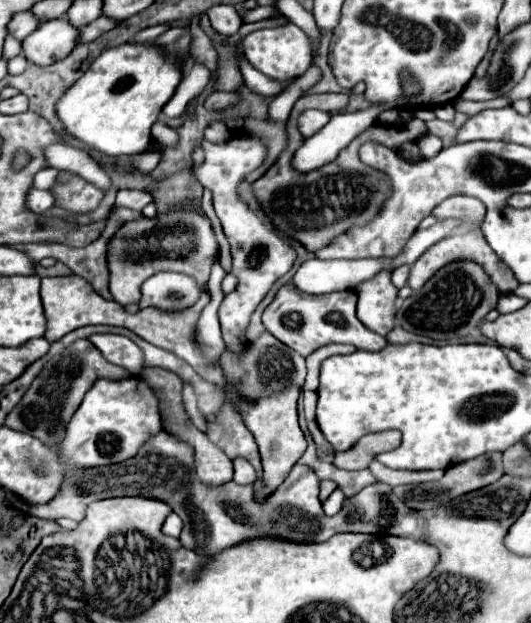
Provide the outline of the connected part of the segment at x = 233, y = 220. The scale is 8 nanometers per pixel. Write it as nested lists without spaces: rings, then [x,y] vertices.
[[[233,135],[227,143],[223,145],[213,145],[209,141],[201,143],[205,159],[197,169],[193,169],[193,177],[213,193],[213,207],[215,213],[223,225],[225,237],[231,245],[231,259],[233,259],[233,269],[231,273],[239,279],[237,287],[233,293],[225,295],[221,307],[219,307],[219,321],[221,321],[221,331],[223,331],[223,341],[225,347],[233,353],[243,353],[249,345],[245,337],[245,329],[249,327],[251,315],[255,307],[261,303],[261,299],[267,295],[271,285],[283,277],[293,261],[295,261],[295,251],[289,247],[289,243],[284,236],[275,229],[265,229],[261,221],[255,217],[255,213],[239,201],[235,189],[237,183],[253,169],[257,169],[265,157],[265,147],[259,139],[247,137],[247,135]]]

